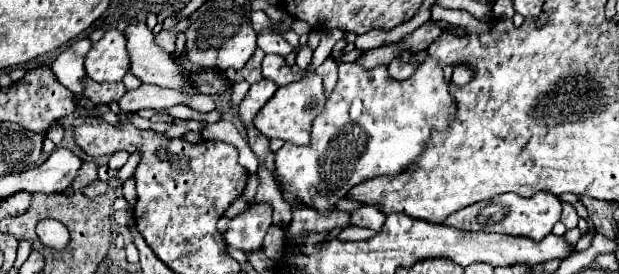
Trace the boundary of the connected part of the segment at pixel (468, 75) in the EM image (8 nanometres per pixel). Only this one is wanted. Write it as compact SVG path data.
M459 65L453 70L451 82L456 85L462 86L470 82L473 77L474 72L470 67L466 65Z

